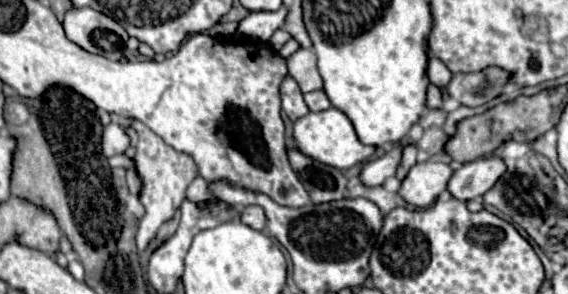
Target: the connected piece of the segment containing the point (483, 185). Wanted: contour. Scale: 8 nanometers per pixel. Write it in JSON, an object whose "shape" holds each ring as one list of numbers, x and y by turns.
{"shape":[[476,158,462,164,450,178,448,190,456,200,472,200,486,194,506,172,502,158]]}

